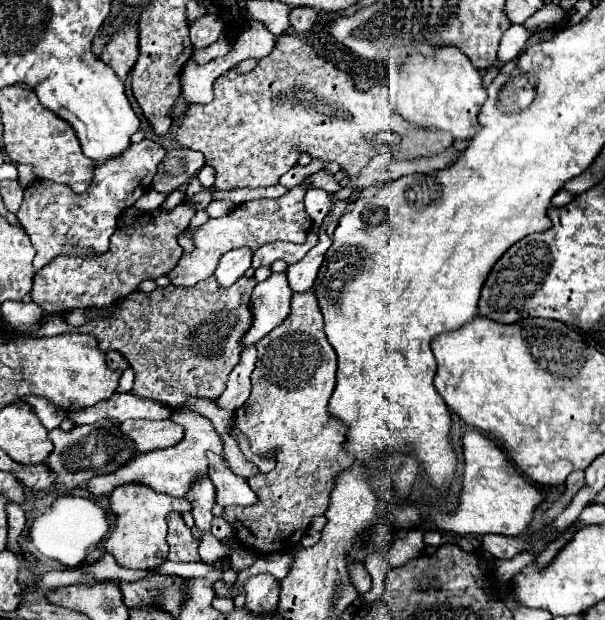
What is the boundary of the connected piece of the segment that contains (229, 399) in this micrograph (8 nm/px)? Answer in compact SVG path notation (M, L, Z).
M248 347L242 351L240 363L232 369L224 393L218 397L220 407L228 411L236 411L244 405L244 401L250 395L250 373L256 365L256 347Z

